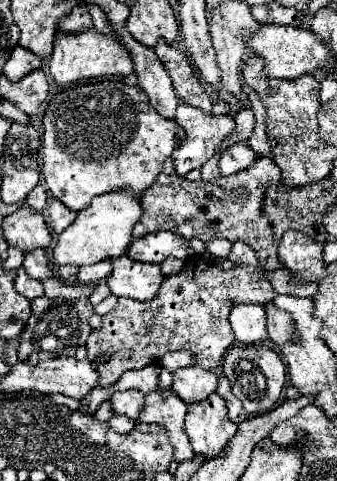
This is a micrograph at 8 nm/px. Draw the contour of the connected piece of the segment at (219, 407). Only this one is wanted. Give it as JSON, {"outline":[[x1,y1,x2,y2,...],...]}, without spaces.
{"outline":[[216,393,196,405,188,405,186,433,192,449,204,459,214,459,236,435,238,425,228,419,224,399]]}

